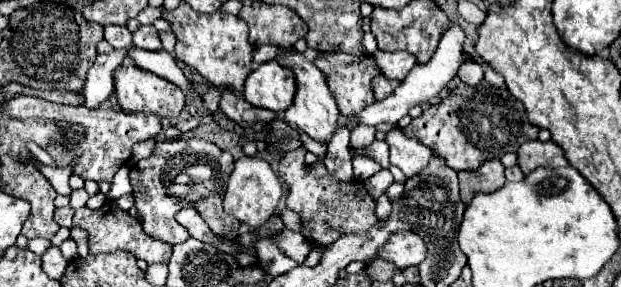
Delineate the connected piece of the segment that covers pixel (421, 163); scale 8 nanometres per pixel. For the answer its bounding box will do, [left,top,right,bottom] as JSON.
[386,130,432,178]

